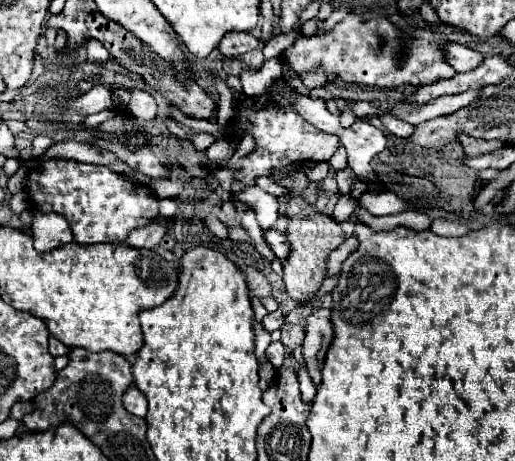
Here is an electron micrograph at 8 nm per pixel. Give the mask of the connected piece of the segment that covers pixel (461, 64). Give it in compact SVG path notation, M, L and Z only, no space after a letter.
M448 44L446 46L446 60L454 66L456 72L468 72L472 68L478 68L484 62L484 54L478 50L472 50L464 44Z

